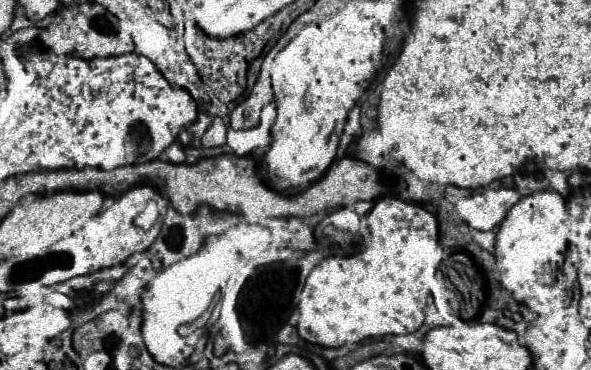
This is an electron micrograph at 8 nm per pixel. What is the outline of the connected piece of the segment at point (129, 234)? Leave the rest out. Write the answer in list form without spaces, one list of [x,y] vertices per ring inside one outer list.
[[[135,187],[127,193],[123,193],[121,197],[109,201],[105,211],[91,217],[83,229],[65,237],[63,245],[69,245],[69,253],[61,253],[61,269],[67,271],[69,279],[89,275],[89,273],[95,273],[95,271],[101,271],[101,269],[107,269],[107,267],[125,265],[131,255],[147,251],[159,235],[159,225],[153,225],[149,231],[141,231],[139,227],[135,227],[131,223],[133,223],[133,217],[137,213],[141,213],[145,209],[145,205],[149,205],[149,203],[167,205],[165,199],[155,189]]]

